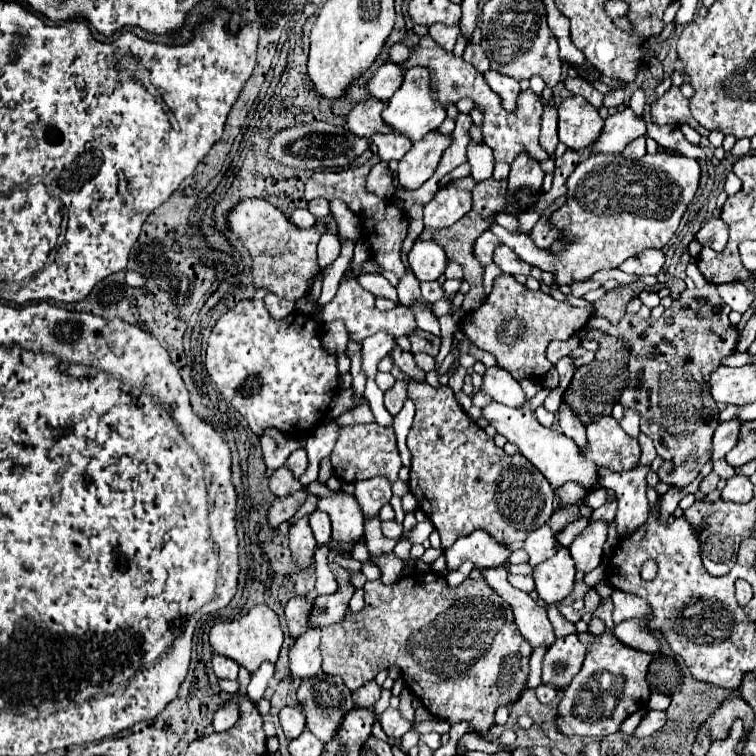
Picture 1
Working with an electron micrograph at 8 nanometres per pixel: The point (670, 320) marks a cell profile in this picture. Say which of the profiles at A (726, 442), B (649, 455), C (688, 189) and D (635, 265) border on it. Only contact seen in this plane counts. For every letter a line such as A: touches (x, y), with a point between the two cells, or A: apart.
A: touches (711, 441)
B: touches (650, 439)
C: apart
D: apart

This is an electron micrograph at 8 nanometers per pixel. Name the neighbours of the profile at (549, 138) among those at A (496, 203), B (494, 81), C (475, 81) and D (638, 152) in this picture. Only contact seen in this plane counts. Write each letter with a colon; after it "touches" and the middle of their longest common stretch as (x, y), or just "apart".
A: apart
B: apart
C: touches (539, 134)
D: apart

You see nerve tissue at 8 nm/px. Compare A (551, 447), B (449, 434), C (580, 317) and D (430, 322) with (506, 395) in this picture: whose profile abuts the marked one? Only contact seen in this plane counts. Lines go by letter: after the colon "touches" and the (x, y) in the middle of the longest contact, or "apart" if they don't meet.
A: touches (509, 405)
B: apart
C: touches (509, 372)
D: apart

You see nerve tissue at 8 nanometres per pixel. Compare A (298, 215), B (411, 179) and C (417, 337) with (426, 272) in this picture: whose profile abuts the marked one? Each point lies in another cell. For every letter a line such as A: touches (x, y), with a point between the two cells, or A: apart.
A: apart
B: apart
C: apart

